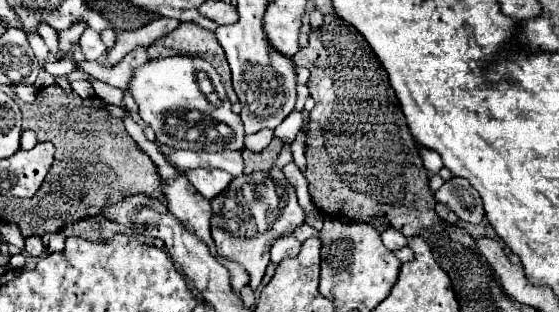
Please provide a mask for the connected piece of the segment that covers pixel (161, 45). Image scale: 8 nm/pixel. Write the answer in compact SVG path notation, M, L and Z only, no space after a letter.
M180 23L180 27L176 27L172 33L168 33L166 37L160 37L158 41L154 41L154 45L148 47L150 59L162 59L162 57L170 57L176 53L196 55L196 57L210 61L222 77L230 103L238 101L232 89L232 83L230 83L230 67L228 67L224 49L220 47L212 31L206 31L194 23Z

